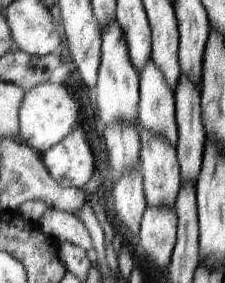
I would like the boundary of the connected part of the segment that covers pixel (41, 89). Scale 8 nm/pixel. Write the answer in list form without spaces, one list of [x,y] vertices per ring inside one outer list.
[[[50,82],[39,84],[25,92],[19,110],[20,132],[17,140],[43,154],[71,134],[70,130],[76,124],[76,116],[78,104],[68,94],[66,87],[54,86],[54,83]]]

